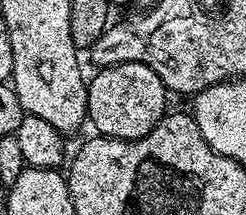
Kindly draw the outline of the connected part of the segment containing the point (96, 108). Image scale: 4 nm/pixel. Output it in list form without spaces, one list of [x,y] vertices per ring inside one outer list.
[[[123,62],[110,68],[97,68],[88,81],[88,123],[93,123],[94,133],[110,136],[116,140],[143,138],[166,115],[165,83],[143,62]]]

